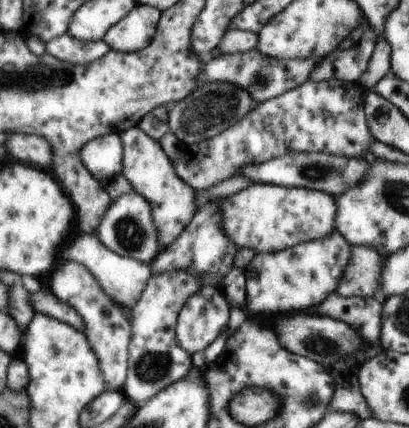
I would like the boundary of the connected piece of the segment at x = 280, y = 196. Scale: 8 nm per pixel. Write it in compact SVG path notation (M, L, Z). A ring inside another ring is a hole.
M255 183L231 194L219 204L221 226L227 238L240 248L251 248L257 255L276 253L302 242L319 240L336 231L337 204L325 191Z

